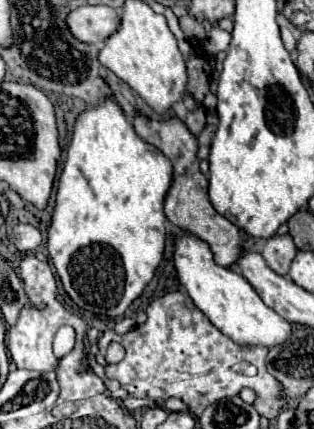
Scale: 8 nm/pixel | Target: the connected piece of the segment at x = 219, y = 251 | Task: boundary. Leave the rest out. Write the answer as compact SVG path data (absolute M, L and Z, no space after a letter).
M136 115L134 131L144 141L158 147L172 161L174 179L172 179L172 185L170 185L166 201L164 201L164 213L166 213L168 221L182 227L182 231L188 231L188 233L200 237L202 241L206 241L214 253L214 261L218 265L230 267L240 257L240 251L242 251L240 229L234 223L230 223L224 215L216 213L208 201L208 179L200 173L198 159L196 159L198 139L188 131L184 121L180 121L178 117L158 121L158 119L148 119L144 115Z

